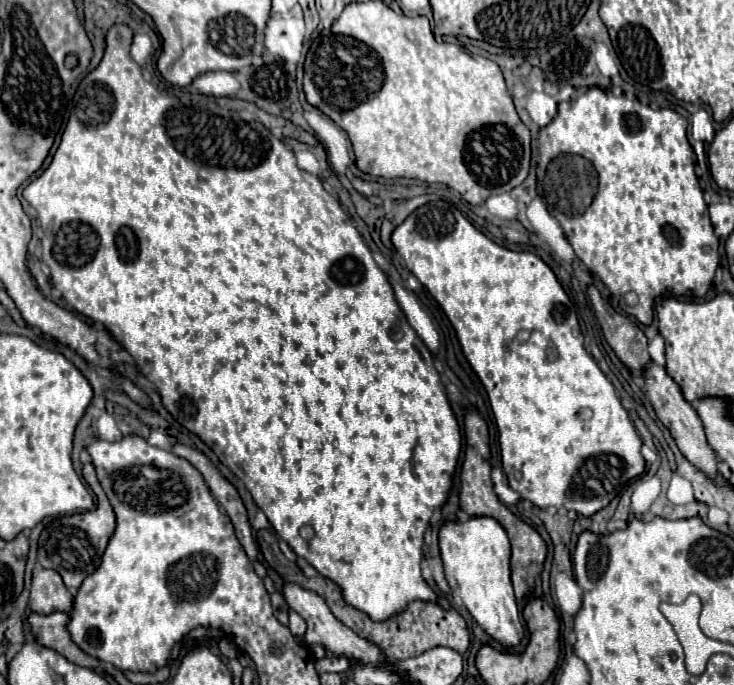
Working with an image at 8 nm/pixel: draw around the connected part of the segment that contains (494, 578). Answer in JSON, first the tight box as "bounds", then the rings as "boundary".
{"bounds":[440,518,524,648],"boundary":[[[470,518],[468,522],[448,522],[440,530],[440,552],[450,588],[462,596],[464,606],[482,630],[506,648],[514,648],[524,638],[518,602],[510,580],[510,540],[504,528],[492,518]]]}

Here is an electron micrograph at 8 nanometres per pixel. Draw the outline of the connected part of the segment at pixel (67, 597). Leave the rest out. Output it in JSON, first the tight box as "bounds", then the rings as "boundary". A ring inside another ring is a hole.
{"bounds":[30,566,74,614],"boundary":[[[42,566],[34,568],[32,574],[32,590],[30,590],[30,608],[38,614],[52,614],[52,612],[72,612],[72,604],[74,604],[74,596],[70,594],[68,588],[64,588],[64,582],[60,578],[58,572],[46,570]]]}

